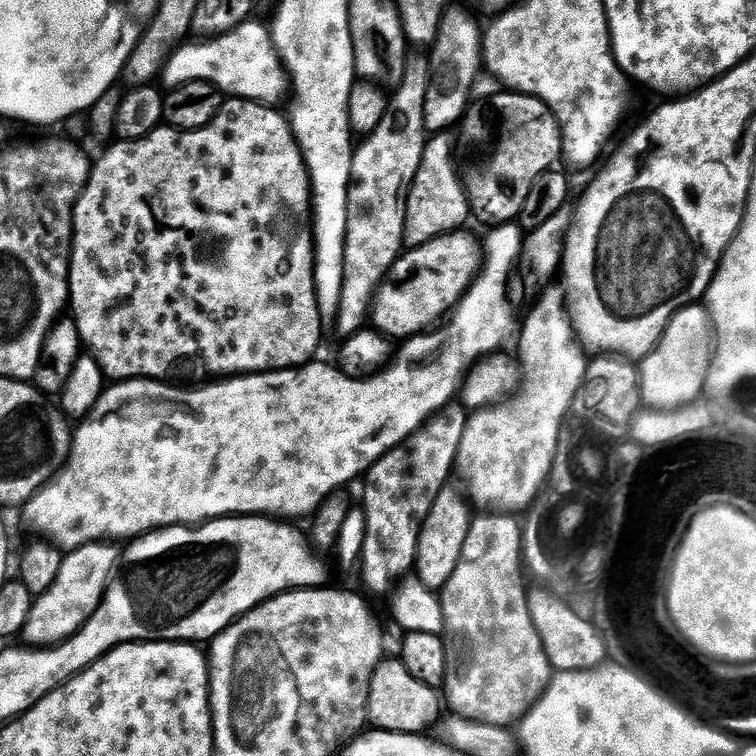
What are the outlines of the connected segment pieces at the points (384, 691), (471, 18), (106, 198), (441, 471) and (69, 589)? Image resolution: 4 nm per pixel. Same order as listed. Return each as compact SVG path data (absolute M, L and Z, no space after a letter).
M385 658L374 670L374 678L370 678L370 698L368 699L368 724L381 732L406 732L409 734L424 734L428 727L440 716L442 696L437 689L426 686L426 682L418 682L410 670L406 670L403 660L399 658Z
M452 6L445 12L436 42L430 48L432 84L426 94L424 124L432 134L443 133L451 124L459 125L470 104L472 84L482 72L482 28L476 25L477 17L471 11L461 8Z
M228 98L221 103L218 114L206 126L196 128L192 132L181 132L180 129L171 126L158 127L140 140L116 142L116 145L100 161L95 161L91 165L88 184L77 199L76 207L73 210L71 260L68 261L68 299L70 301L70 316L76 322L80 343L96 360L109 381L123 382L125 380L146 379L161 382L208 382L213 378L235 378L241 374L283 372L285 368L303 368L315 357L312 355L320 348L322 323L315 288L316 246L313 243L312 181L308 178L308 168L304 165L304 155L300 152L296 135L292 132L289 117L285 113L283 116L282 113L276 111L280 110L266 104L260 104L257 100Z
M453 402L446 405L431 420L421 424L420 429L412 436L402 441L397 448L389 450L374 467L368 469L368 485L364 488L362 501L366 518L362 568L364 564L364 584L370 591L387 593L399 578L409 575L415 569L418 538L424 528L424 519L430 514L430 506L434 506L434 498L438 498L440 491L449 483L448 475L453 475L456 455L462 446L462 434L468 425L468 418L469 413L463 403Z
M108 542L87 544L71 549L65 555L62 570L58 570L58 578L54 578L54 586L32 601L30 618L26 618L22 633L25 645L38 649L60 644L70 639L92 617L118 564L118 552L111 547L115 548Z

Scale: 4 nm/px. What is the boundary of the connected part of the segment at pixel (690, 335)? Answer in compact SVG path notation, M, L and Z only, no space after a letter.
M693 302L686 308L679 308L655 350L639 365L641 401L652 410L681 409L699 401L705 391L713 351L714 329L707 307Z

